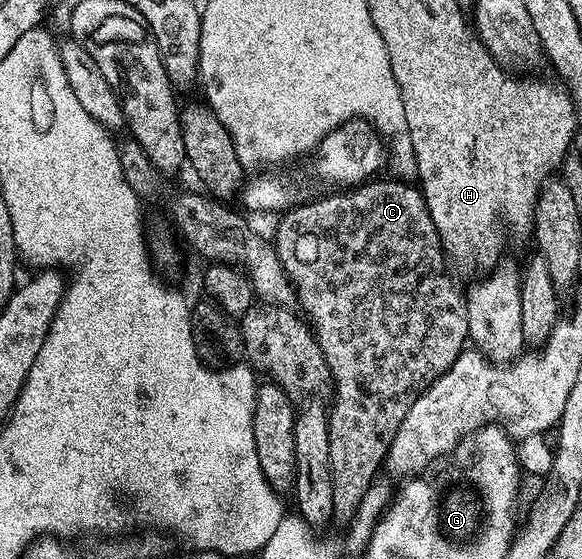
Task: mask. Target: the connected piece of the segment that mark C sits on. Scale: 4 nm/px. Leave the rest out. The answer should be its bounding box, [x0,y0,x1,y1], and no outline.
[277,179,469,524]

